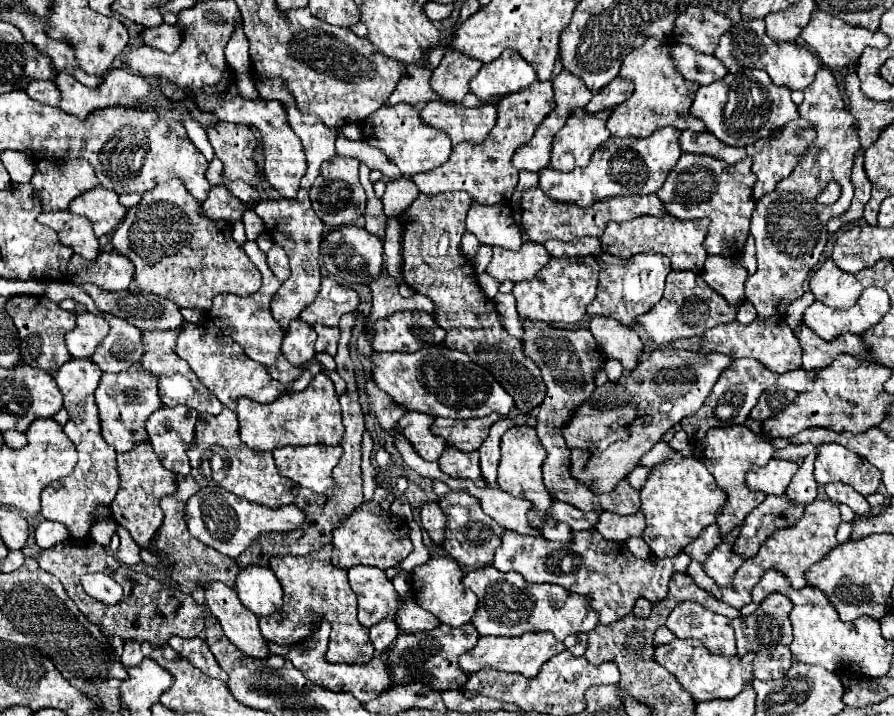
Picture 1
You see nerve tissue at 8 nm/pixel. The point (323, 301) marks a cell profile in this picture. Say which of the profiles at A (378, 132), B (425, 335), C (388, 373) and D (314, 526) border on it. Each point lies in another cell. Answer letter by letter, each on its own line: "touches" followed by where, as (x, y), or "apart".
A: apart
B: apart
C: apart
D: touches (344, 314)

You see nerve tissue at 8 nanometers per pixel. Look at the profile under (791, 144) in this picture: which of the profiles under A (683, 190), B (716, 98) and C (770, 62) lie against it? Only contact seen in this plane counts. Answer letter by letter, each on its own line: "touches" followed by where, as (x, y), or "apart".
A: touches (755, 176)
B: touches (776, 131)
C: apart

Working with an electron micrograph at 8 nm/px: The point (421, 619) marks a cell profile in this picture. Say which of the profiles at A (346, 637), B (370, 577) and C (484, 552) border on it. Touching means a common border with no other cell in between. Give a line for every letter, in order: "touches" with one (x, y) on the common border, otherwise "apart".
A: apart
B: touches (396, 608)
C: apart

